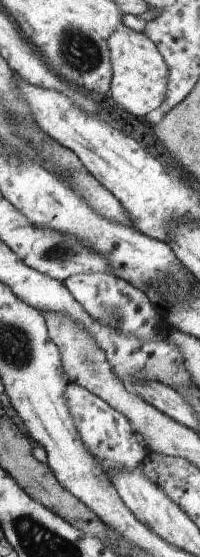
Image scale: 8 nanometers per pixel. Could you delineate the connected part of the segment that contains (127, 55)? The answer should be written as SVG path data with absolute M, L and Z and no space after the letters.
M124 25L109 36L108 46L113 68L108 103L133 116L146 116L152 110L160 108L167 92L169 68L159 48L144 33Z

